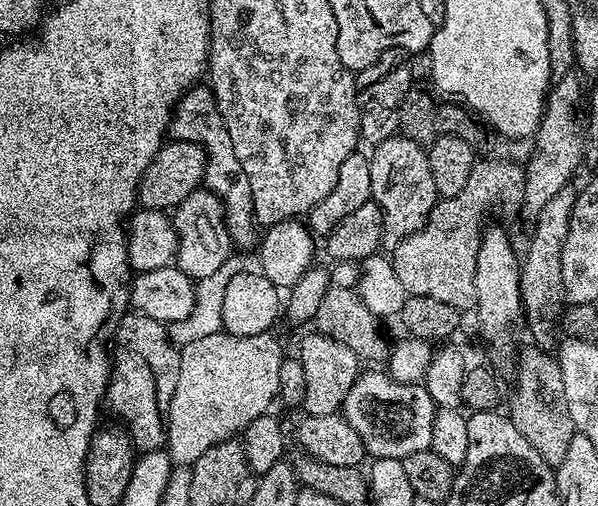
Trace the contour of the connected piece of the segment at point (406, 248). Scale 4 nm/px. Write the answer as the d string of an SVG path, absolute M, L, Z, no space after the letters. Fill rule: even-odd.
M480 159L477 160L476 165L472 168L470 173L470 179L466 183L466 187L462 191L458 191L458 195L453 197L446 197L437 200L435 207L430 211L428 216L428 222L425 223L414 235L410 235L406 239L402 239L402 243L398 243L395 249L391 250L390 256L392 259L392 266L394 271L398 274L398 279L402 279L402 287L406 287L406 291L414 297L418 295L426 295L430 299L439 299L441 303L450 303L450 307L459 309L461 311L471 310L476 303L476 296L474 295L474 271L476 270L476 264L478 263L478 247L480 246L480 238L486 228L486 220L484 216L487 215L491 209L500 208L504 213L512 213L521 208L524 199L524 170L525 166L520 165L516 161L492 161L496 159Z

